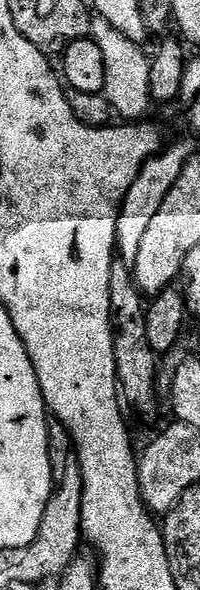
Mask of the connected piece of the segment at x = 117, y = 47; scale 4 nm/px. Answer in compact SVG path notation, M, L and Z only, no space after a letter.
M95 19L91 23L91 37L99 45L104 60L105 79L102 94L111 105L111 112L116 118L127 123L135 123L147 113L147 108L153 105L151 100L151 88L149 87L149 71L151 70L151 57L143 50L144 46L135 41L125 39L121 31L117 31L105 20Z

